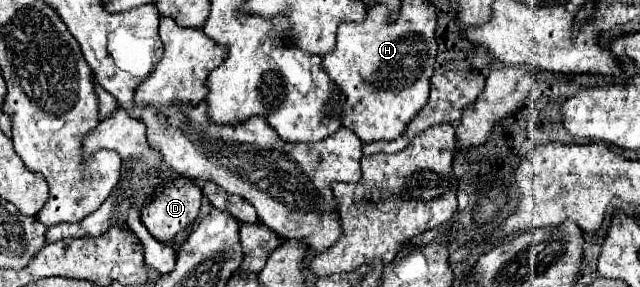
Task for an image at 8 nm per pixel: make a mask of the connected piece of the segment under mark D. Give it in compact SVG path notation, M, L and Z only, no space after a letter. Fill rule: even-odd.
M178 178L178 180L172 180L172 182L166 182L164 190L160 190L154 200L142 208L142 214L140 214L140 220L142 224L148 228L148 232L162 244L172 244L174 236L182 230L186 230L196 218L198 218L198 212L200 212L200 204L202 204L202 190L192 182L192 180L186 180L186 178Z

